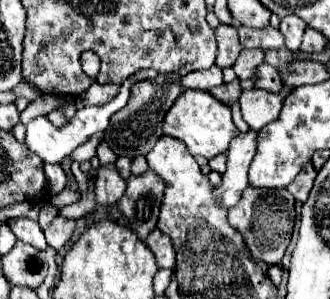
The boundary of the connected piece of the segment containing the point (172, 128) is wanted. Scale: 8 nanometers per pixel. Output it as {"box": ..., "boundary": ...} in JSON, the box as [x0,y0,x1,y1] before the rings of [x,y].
{"box":[164,89,240,159],"boundary":[[[186,89],[180,93],[176,103],[166,113],[164,133],[184,141],[190,155],[202,155],[206,159],[226,153],[230,141],[236,135],[240,135],[238,127],[232,121],[230,105],[224,105],[224,101],[218,101],[210,91],[196,91],[196,89]]]}

